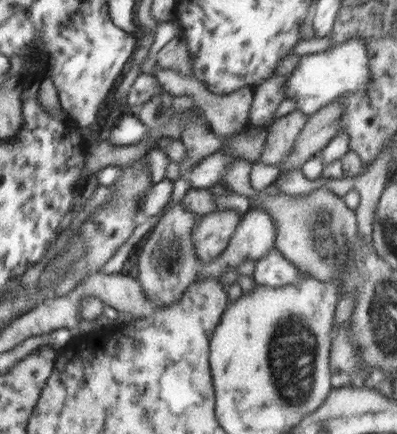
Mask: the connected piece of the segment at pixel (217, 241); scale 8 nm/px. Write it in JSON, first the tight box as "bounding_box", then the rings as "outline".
{"bounding_box":[193,208,243,264],"outline":[[[215,208],[201,216],[200,222],[193,227],[196,254],[200,264],[213,260],[225,250],[241,216],[243,214],[232,208]]]}

